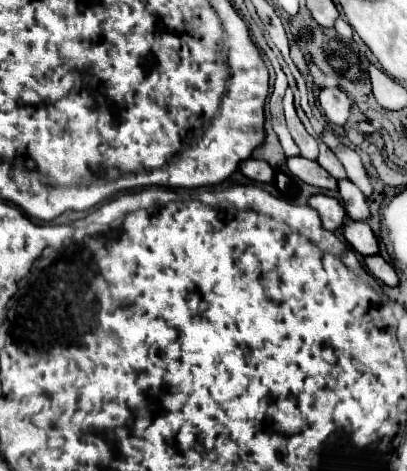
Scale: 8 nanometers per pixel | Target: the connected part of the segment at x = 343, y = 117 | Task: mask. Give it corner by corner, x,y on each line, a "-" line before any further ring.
338,87
320,89
320,107
326,113
328,121
332,121
334,125
344,125
348,121
350,105
352,105
352,101
348,99
348,95
342,89
338,89

